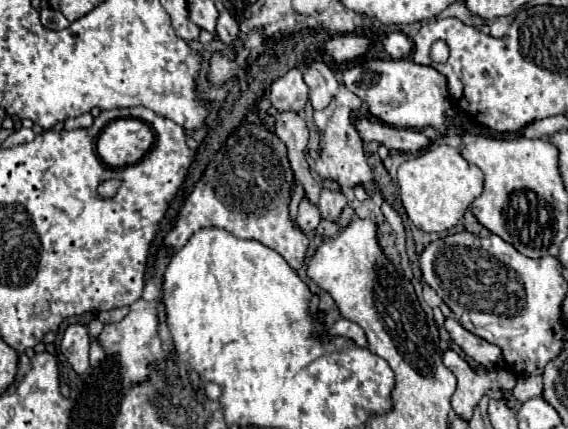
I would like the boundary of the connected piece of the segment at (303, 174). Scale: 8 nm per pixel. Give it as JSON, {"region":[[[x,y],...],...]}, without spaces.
{"region":[[[267,108],[267,114],[271,114],[275,118],[275,134],[285,142],[287,150],[289,150],[289,160],[291,160],[291,168],[295,172],[295,178],[303,184],[305,188],[305,196],[311,204],[317,206],[319,202],[319,192],[321,186],[313,180],[311,172],[309,172],[309,164],[307,164],[307,142],[309,142],[309,130],[305,126],[305,122],[299,118],[297,112],[289,110],[289,112],[279,112],[277,108]]]}

